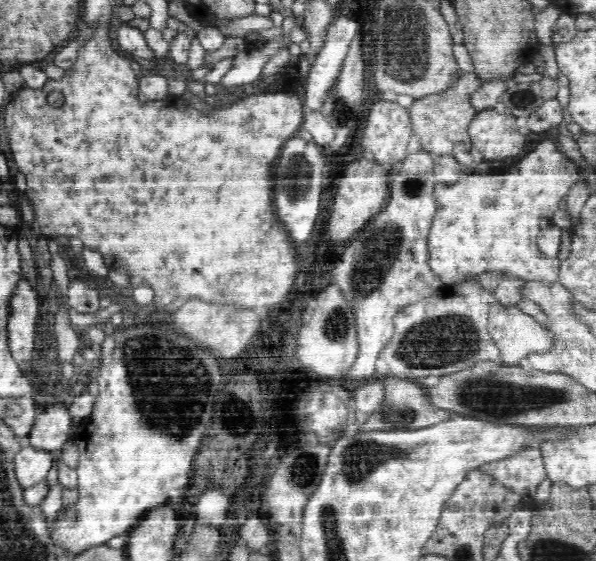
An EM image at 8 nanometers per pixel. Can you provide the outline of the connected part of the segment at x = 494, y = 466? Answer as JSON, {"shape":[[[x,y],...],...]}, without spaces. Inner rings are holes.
{"shape":[[[538,447],[522,451],[520,456],[512,456],[508,460],[488,463],[480,471],[491,474],[524,498],[535,498],[538,485],[547,479],[544,454]]]}

